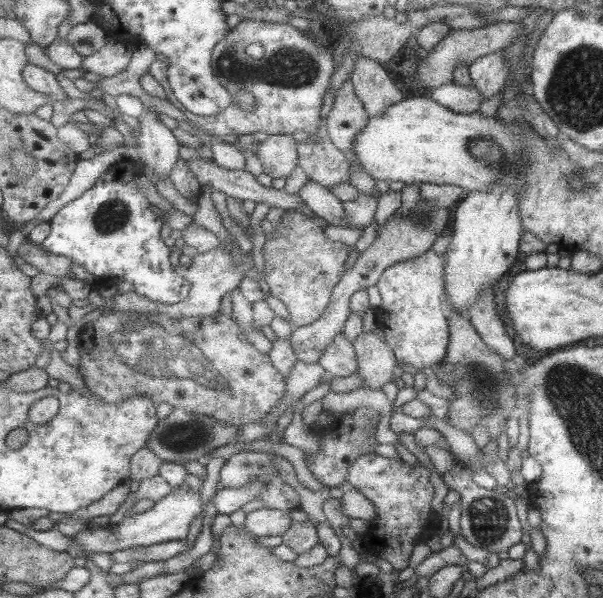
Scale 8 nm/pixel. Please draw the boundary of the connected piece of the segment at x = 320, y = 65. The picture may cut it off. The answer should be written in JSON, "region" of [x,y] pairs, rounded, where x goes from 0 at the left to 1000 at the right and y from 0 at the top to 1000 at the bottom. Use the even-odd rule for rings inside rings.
{"region":[[[405,33],[357,79],[353,104],[362,132],[390,159],[403,149],[418,152],[428,164],[425,186],[406,186],[400,179],[378,181],[358,194],[338,194],[312,184],[292,162],[284,142],[279,105],[262,100],[250,120],[279,151],[279,167],[302,182],[312,199],[358,227],[381,234],[428,219],[448,226],[486,224],[494,229],[526,227],[527,206],[537,156],[547,145],[554,125],[551,85],[534,79],[517,54],[502,52],[479,38]],[[433,72],[439,94],[421,99],[411,92],[411,79]]]}

